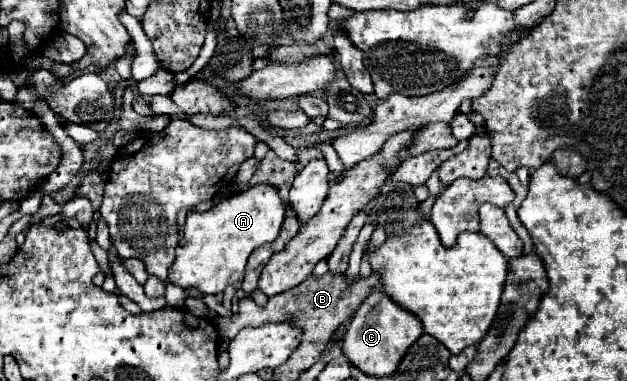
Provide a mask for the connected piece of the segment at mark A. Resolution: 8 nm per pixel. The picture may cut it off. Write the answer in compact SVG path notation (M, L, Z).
M251 186L249 190L223 198L219 204L215 204L213 208L209 208L205 212L189 212L185 230L183 230L183 240L179 242L179 246L175 250L175 262L169 270L169 282L177 284L181 288L195 288L203 294L219 294L225 290L225 286L241 282L249 254L257 246L261 246L265 242L273 242L277 238L285 212L287 212L287 206L281 200L275 186Z

